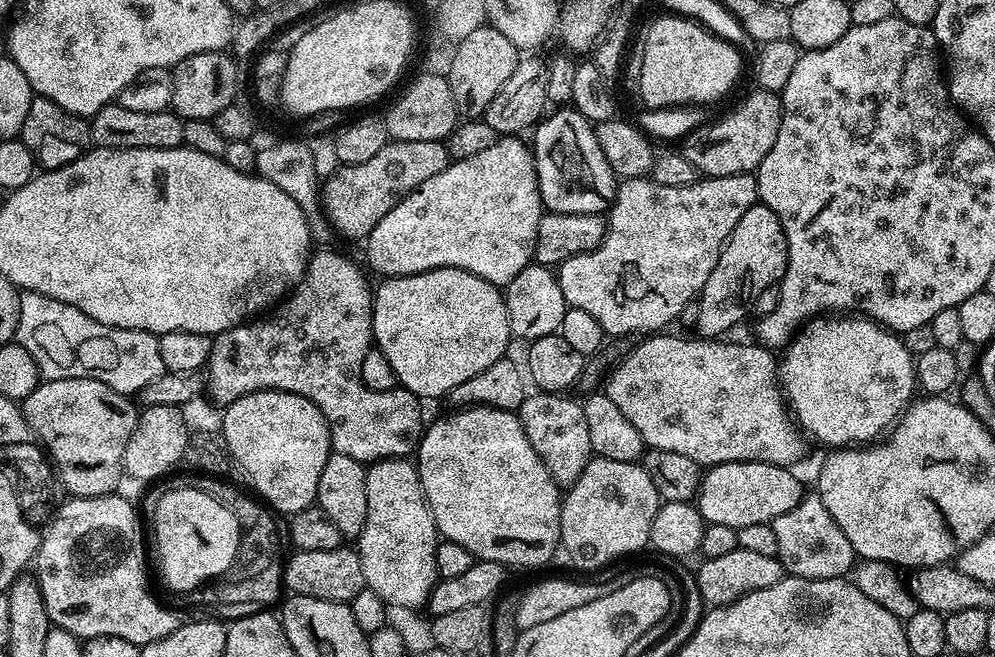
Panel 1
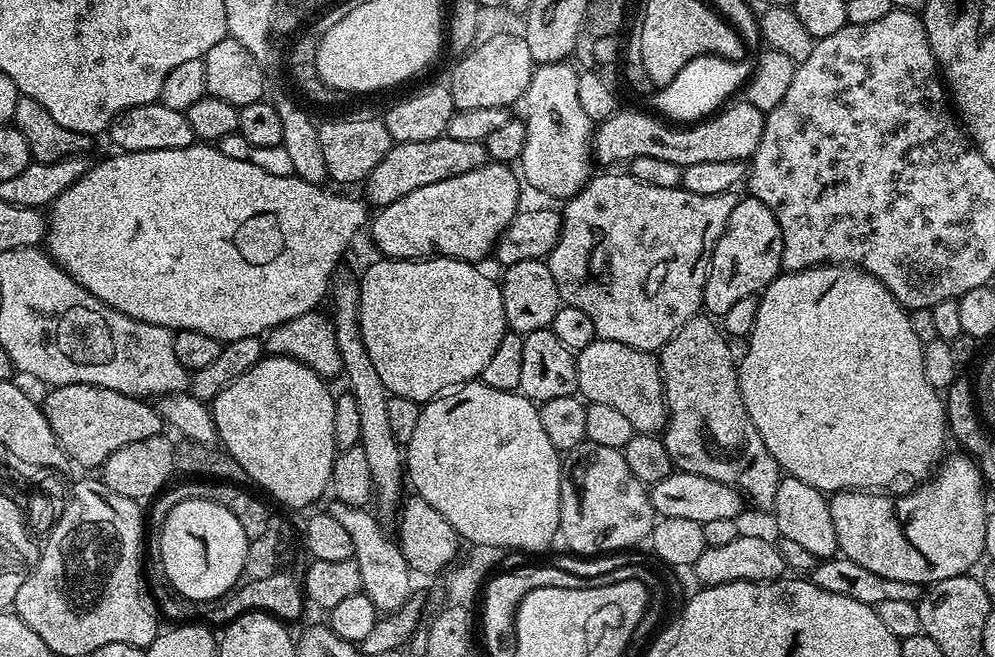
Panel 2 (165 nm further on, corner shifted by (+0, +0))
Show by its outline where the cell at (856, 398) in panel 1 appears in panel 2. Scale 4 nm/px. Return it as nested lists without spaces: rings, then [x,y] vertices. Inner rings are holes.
[[[818,264],[815,268],[802,268],[799,272],[781,271],[759,293],[760,305],[758,318],[754,318],[754,330],[746,338],[748,349],[738,360],[740,373],[740,393],[750,414],[750,422],[762,434],[766,450],[778,462],[778,466],[787,475],[814,486],[819,492],[835,494],[853,490],[879,490],[884,494],[896,492],[911,493],[913,488],[920,487],[937,471],[944,452],[944,439],[949,439],[948,418],[944,415],[944,401],[941,393],[930,382],[926,382],[926,370],[922,366],[924,345],[918,342],[914,326],[910,326],[909,309],[904,308],[886,290],[882,282],[861,268],[846,264]]]

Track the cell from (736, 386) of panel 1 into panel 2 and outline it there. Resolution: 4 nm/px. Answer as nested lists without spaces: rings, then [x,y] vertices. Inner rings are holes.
[[[597,338],[580,352],[576,353],[578,366],[578,392],[588,404],[614,406],[634,426],[637,432],[660,434],[668,422],[668,403],[664,400],[664,378],[660,374],[660,361],[653,353],[643,352],[622,342],[610,342]]]

